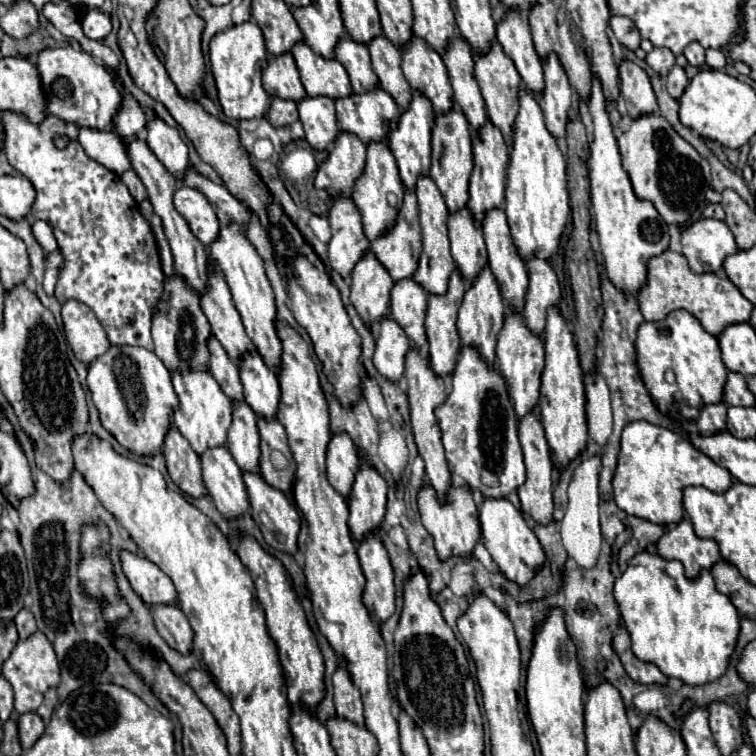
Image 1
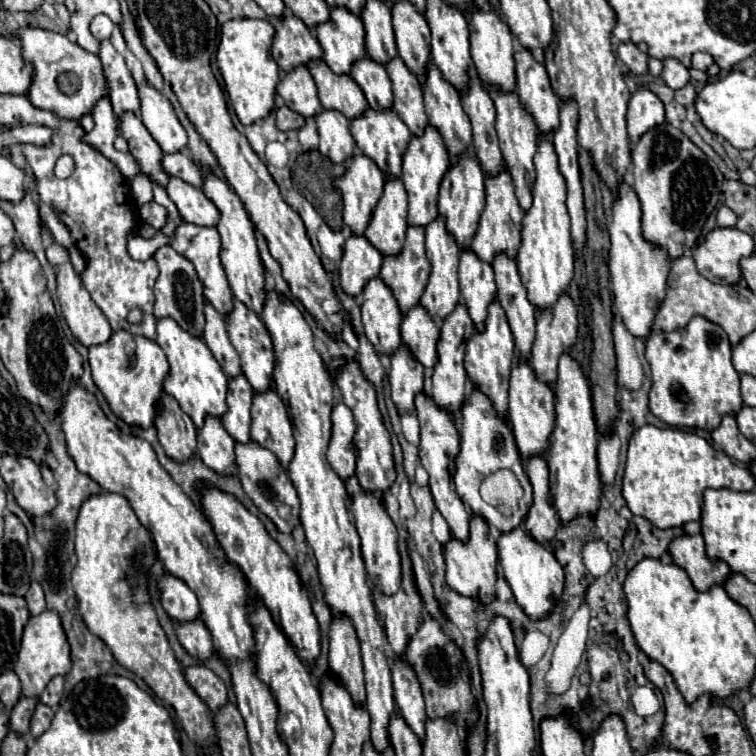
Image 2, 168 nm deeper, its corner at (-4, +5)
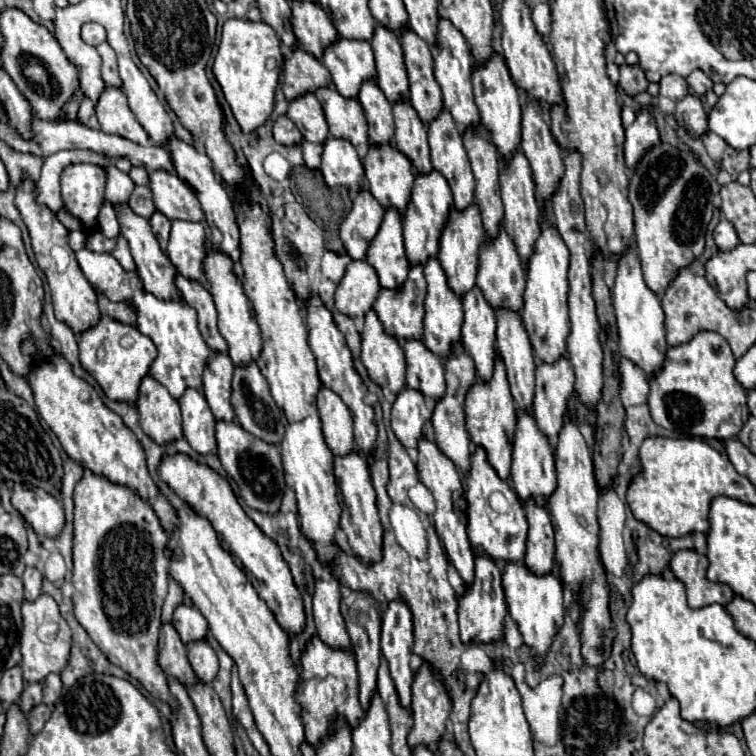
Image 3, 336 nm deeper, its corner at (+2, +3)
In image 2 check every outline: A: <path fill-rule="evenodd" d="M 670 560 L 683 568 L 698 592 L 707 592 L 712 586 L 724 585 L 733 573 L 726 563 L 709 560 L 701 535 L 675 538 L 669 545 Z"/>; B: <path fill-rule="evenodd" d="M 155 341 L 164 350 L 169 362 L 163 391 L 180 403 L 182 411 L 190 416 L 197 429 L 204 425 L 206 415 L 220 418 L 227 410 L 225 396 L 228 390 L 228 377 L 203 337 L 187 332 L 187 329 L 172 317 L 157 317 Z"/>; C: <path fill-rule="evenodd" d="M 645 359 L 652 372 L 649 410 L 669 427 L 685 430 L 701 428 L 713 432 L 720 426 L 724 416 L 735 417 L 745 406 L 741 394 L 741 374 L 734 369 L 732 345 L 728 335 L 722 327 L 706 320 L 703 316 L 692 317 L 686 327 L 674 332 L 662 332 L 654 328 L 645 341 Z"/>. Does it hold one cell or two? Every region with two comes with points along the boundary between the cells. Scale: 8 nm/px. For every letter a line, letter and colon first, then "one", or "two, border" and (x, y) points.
A: one
B: one
C: one

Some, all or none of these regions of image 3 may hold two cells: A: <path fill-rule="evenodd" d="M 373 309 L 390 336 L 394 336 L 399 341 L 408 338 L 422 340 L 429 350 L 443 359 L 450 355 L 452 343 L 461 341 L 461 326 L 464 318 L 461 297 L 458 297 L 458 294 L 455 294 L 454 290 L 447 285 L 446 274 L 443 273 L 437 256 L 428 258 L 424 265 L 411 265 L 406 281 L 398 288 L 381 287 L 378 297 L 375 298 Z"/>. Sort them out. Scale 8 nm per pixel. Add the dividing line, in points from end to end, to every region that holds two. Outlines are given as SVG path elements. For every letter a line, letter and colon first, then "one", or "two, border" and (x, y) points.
A: two, border (423, 265), (426, 290), (423, 299), (424, 313), (422, 316), (421, 339)

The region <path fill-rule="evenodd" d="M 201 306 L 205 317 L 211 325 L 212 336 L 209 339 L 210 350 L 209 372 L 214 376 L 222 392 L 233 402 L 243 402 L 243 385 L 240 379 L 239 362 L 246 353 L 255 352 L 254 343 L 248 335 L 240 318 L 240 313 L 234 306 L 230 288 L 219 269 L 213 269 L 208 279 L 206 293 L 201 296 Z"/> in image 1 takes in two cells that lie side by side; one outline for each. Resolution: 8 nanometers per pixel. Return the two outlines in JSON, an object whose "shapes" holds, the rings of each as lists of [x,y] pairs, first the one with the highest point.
{"shapes":[[[[221,270],[211,271],[206,293],[201,296],[201,306],[211,325],[212,336],[232,361],[239,363],[246,353],[255,352]]],[[[210,337],[208,347],[211,353],[209,372],[214,376],[226,397],[233,402],[243,402],[239,364],[228,357],[225,349],[215,337]]]]}

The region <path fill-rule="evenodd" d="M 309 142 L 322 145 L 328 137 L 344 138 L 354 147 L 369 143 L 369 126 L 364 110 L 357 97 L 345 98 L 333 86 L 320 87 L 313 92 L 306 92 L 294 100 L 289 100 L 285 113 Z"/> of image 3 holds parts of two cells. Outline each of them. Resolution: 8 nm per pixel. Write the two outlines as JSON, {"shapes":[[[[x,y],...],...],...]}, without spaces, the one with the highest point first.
{"shapes":[[[[333,86],[318,88],[314,96],[322,105],[329,137],[344,138],[354,147],[369,143],[369,126],[357,97],[345,98]]],[[[313,92],[289,100],[285,115],[294,122],[303,139],[322,145],[329,137],[329,126],[322,105]]]]}

